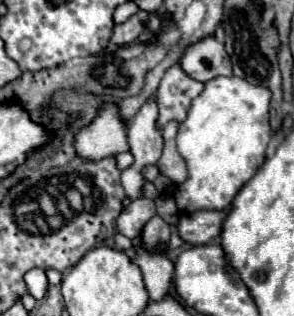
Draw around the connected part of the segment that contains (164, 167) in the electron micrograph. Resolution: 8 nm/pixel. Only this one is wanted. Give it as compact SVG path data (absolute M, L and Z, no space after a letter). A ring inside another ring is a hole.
M171 121L171 123L167 123L167 125L163 127L163 139L165 139L165 143L163 143L163 155L161 155L159 163L157 163L157 167L159 167L159 171L165 173L173 183L181 185L181 183L185 183L185 179L187 179L187 163L185 163L185 159L179 155L177 145L175 145L177 127L179 127L179 125L177 125L175 121Z

